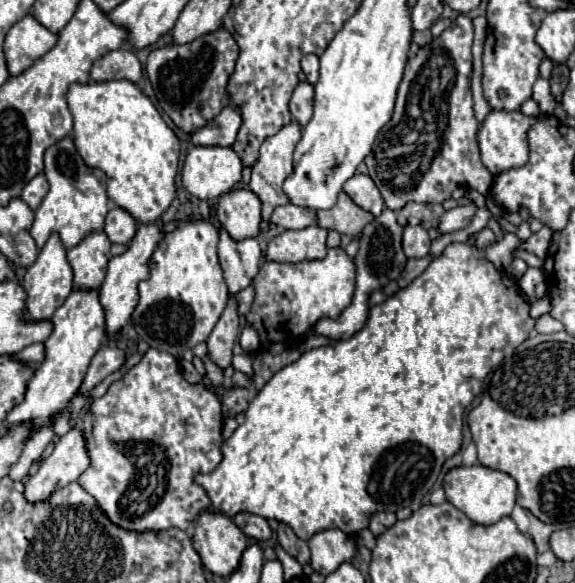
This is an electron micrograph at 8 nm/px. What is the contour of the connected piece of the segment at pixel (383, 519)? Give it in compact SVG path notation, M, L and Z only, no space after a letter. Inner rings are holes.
M378 512L378 514L374 514L372 518L370 518L370 532L374 534L374 536L380 536L380 534L384 534L392 524L396 522L396 516L392 514L392 512Z

